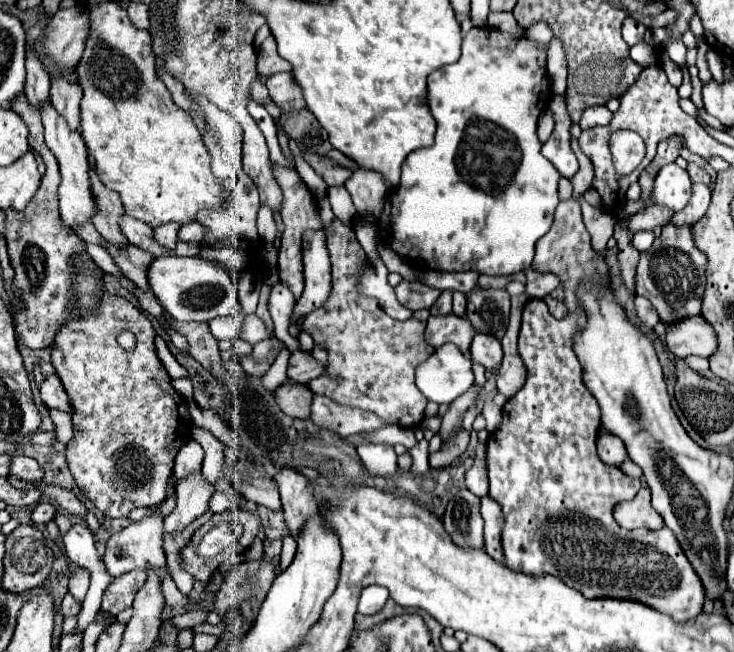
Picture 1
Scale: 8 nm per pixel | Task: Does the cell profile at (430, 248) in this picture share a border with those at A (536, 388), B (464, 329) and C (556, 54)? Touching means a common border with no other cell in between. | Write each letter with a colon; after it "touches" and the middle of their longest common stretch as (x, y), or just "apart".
A: touches (544, 234)
B: apart
C: touches (547, 69)

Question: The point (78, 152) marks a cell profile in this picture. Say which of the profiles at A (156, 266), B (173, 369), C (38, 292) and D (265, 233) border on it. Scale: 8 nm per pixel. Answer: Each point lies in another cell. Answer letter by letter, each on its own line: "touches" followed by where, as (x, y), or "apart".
A: apart
B: apart
C: touches (58, 171)
D: apart

